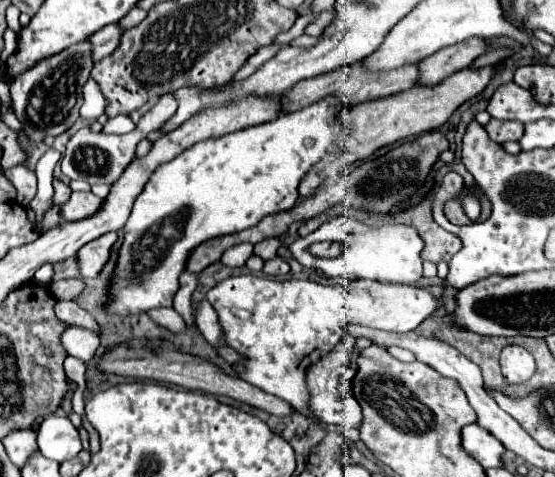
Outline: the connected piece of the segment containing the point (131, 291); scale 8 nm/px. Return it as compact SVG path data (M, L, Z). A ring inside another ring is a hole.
M324 99L316 105L308 105L296 113L282 115L274 121L236 131L220 139L202 141L186 149L176 159L160 165L144 191L134 201L130 219L124 225L124 241L118 249L118 263L110 277L108 301L102 305L106 315L130 317L148 313L154 307L172 307L174 295L180 289L180 273L186 269L188 255L208 239L230 235L254 227L262 217L282 213L294 207L298 199L298 183L306 171L318 163L328 145L338 137L344 137L344 127L336 125L340 109L336 99Z

